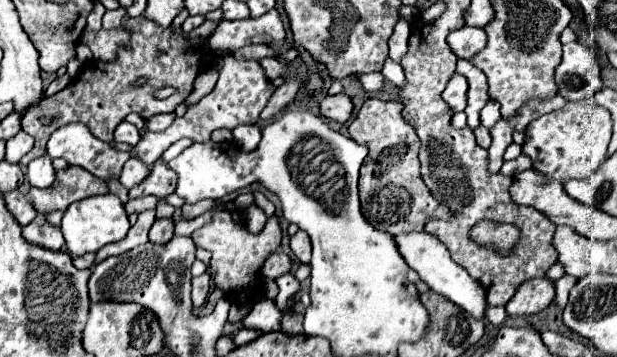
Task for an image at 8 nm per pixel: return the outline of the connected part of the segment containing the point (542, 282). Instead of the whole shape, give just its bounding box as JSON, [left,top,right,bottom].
[508,277,556,315]

